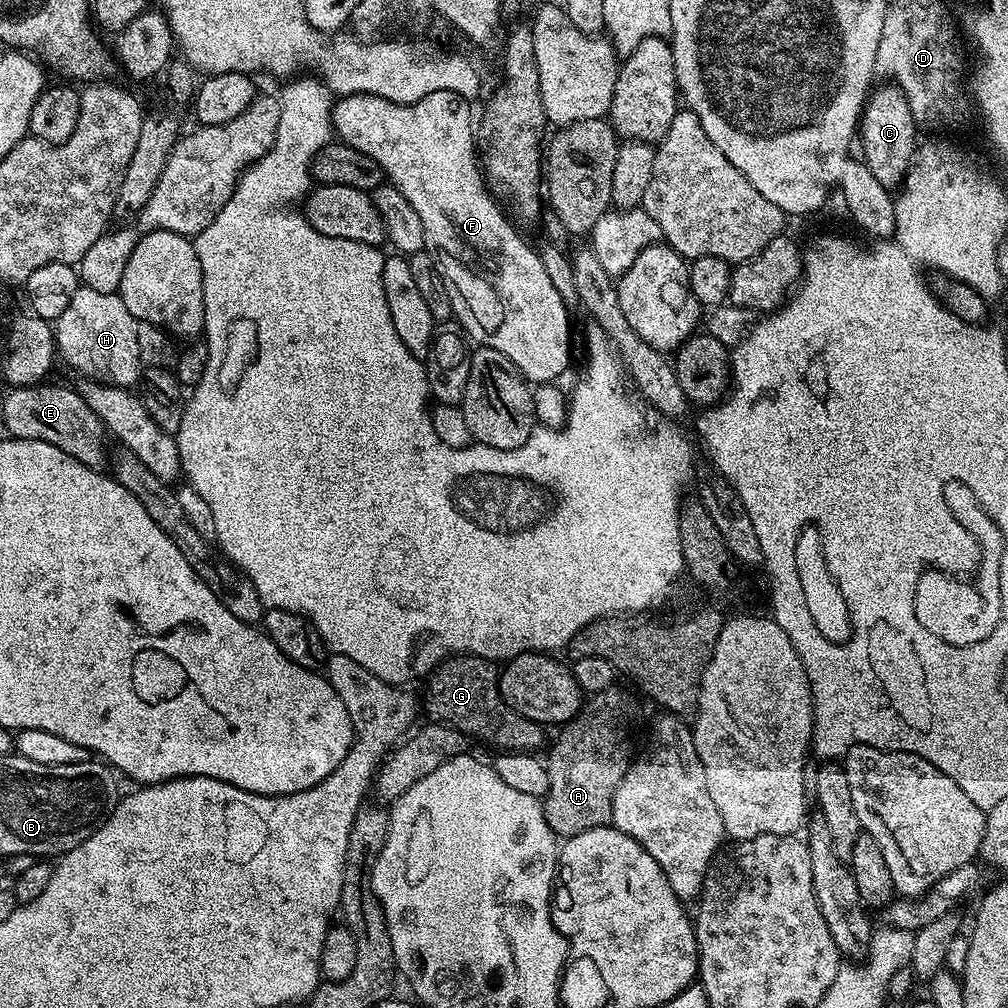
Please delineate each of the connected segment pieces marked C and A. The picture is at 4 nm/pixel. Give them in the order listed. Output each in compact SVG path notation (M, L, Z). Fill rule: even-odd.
M892 92L873 95L867 101L858 125L858 148L860 144L864 151L864 164L872 175L869 177L886 189L896 190L903 185L906 174L912 168L912 161L916 159L918 122L912 117L903 95Z
M613 686L605 692L595 693L580 715L557 731L560 733L552 749L551 744L547 749L550 790L542 803L546 822L558 838L582 834L582 830L594 830L612 823L614 790L618 790L618 782L622 782L630 763L624 723L632 704L618 689Z

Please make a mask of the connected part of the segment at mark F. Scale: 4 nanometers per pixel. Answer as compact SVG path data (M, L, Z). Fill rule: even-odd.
M438 90L434 94L422 98L422 102L414 102L413 104L395 104L386 98L378 98L370 94L341 96L332 105L332 127L335 135L343 143L354 146L354 150L362 150L362 154L370 154L370 158L374 158L374 162L378 162L378 166L382 166L387 183L393 184L398 190L402 190L402 194L406 197L406 202L410 202L410 206L414 206L414 211L418 214L418 218L422 218L424 247L433 260L436 261L440 272L444 275L449 287L448 293L452 299L452 310L455 319L458 321L459 327L466 333L469 341L475 342L482 348L498 350L498 354L506 354L506 358L510 358L510 362L514 362L514 366L523 374L525 380L533 385L551 384L559 381L559 376L567 370L568 363L572 360L572 324L568 321L569 305L562 298L562 294L558 294L558 290L554 290L554 282L550 282L550 274L546 274L546 266L542 266L542 258L539 251L535 247L532 249L516 233L515 226L517 227L517 225L509 219L505 209L498 203L497 197L490 191L489 185L482 175L481 165L478 163L478 149L474 135L474 116L472 120L472 108L468 104L471 103L465 97L459 96L457 92L451 92L450 90Z

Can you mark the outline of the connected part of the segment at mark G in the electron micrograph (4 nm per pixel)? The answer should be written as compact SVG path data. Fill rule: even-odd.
M456 654L445 659L442 666L427 677L428 693L422 696L422 708L428 711L427 719L438 724L450 724L473 741L481 740L484 744L493 744L500 752L530 752L539 753L545 747L544 732L541 725L534 723L530 718L510 710L504 705L500 693L500 678L498 668L491 660L484 660L481 656L471 654Z

